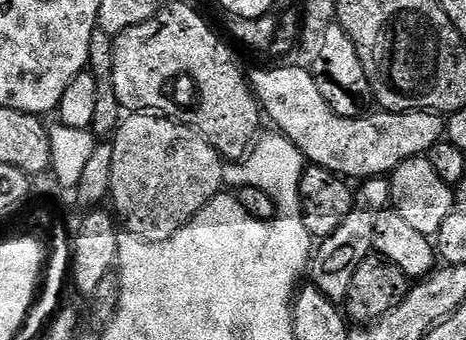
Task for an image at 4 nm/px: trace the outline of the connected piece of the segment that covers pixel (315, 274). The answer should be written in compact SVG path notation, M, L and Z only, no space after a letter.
M390 178L364 179L354 188L354 193L355 200L349 217L341 221L341 229L337 229L318 244L309 264L310 282L337 305L346 300L349 285L353 285L353 276L357 274L357 265L361 265L361 261L373 254L373 235L377 217L389 207L391 201Z

